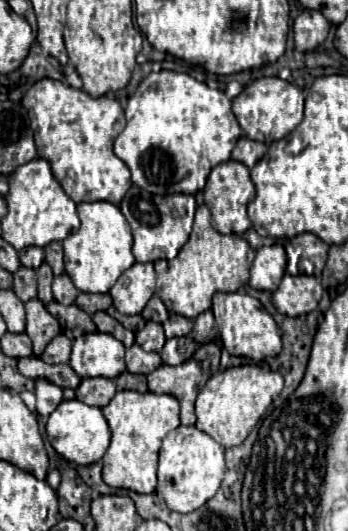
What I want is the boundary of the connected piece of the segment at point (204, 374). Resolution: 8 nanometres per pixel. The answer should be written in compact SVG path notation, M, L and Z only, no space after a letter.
M213 342L205 344L203 348L199 348L195 352L195 356L191 356L191 360L183 362L181 366L161 364L151 374L147 374L149 390L153 394L171 394L171 396L175 396L181 404L181 424L191 426L191 424L195 424L195 410L193 410L195 398L197 398L199 390L203 388L203 384L217 372L217 366L219 366L219 348L217 348L217 344L213 344Z

